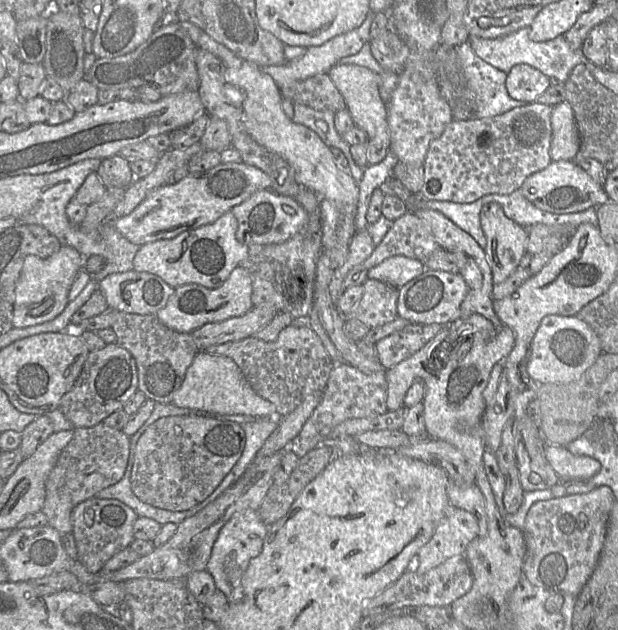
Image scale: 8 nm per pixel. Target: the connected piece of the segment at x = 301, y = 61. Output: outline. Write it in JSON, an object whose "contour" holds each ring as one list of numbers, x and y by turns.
{"contour":[[370,11,359,27,337,35,320,46,308,47,305,54,299,58,287,60,281,65,264,66,261,69,272,77,280,92,281,88,291,86,298,81,305,80,317,74,327,74,331,67,337,64,342,58,357,54,365,43,370,42,370,28,374,14]]}

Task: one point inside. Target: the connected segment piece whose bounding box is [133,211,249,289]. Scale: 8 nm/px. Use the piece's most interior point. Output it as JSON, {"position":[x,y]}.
{"position":[206,256]}

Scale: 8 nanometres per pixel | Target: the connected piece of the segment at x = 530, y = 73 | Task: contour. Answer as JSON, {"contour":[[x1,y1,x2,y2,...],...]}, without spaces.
{"contour":[[517,64,507,73,505,86,511,98,527,104,535,102,552,83,538,69,528,64]]}

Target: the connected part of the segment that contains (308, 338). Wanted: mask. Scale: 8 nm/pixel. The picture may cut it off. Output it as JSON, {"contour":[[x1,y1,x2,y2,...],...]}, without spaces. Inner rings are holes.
{"contour":[[290,324,273,341,248,338,207,347,205,352,231,358,254,391,273,403,276,415,286,416,316,391,324,391,335,361,309,325]]}

